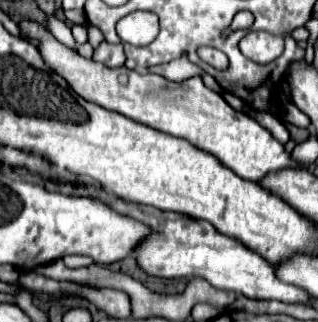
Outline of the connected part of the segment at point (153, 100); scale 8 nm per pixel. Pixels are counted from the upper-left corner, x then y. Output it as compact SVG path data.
M24 18L18 22L18 28L24 38L38 40L38 50L42 60L52 66L52 70L70 84L70 88L88 102L94 102L106 110L120 112L140 124L152 126L160 132L172 134L176 138L188 140L192 146L216 156L226 168L244 180L258 182L270 172L282 168L298 168L290 154L278 140L272 140L272 134L262 128L254 118L236 112L226 104L226 100L204 86L200 76L188 78L184 82L170 82L156 74L140 74L136 70L108 68L94 60L82 58L76 50L60 44L42 24Z

